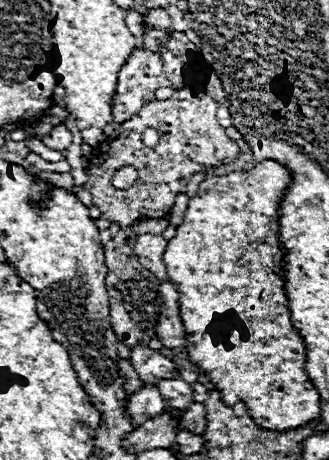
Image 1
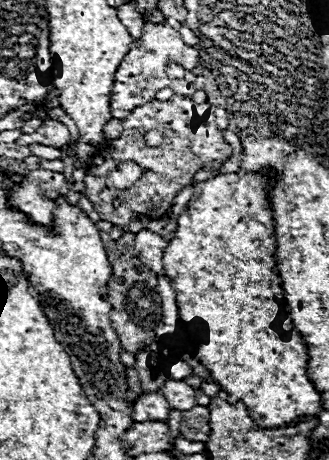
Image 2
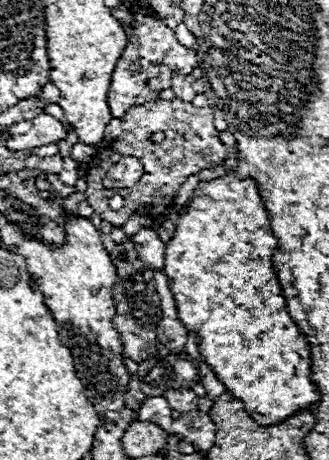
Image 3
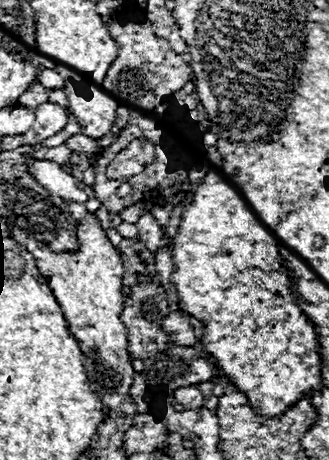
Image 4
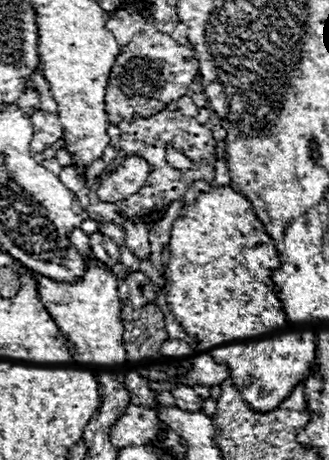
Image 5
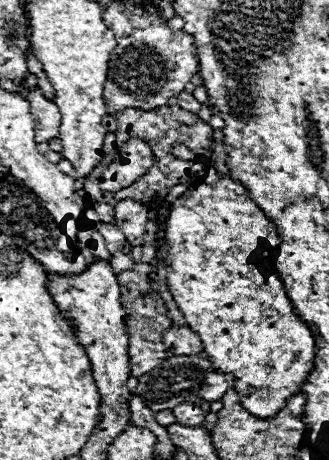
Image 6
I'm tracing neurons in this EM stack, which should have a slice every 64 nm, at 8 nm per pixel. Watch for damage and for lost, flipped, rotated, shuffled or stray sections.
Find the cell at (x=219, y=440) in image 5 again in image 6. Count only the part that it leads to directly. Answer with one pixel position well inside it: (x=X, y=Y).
(x=251, y=449)

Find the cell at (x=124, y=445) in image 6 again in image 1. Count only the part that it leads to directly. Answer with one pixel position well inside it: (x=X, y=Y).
(x=161, y=432)

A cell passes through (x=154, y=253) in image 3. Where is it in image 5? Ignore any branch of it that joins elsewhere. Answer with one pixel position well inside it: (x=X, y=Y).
(x=136, y=231)

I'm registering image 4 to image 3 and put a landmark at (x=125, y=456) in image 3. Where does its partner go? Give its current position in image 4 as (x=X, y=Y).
(x=129, y=450)

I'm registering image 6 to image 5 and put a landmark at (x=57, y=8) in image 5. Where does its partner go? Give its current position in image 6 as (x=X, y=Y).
(x=57, y=3)

